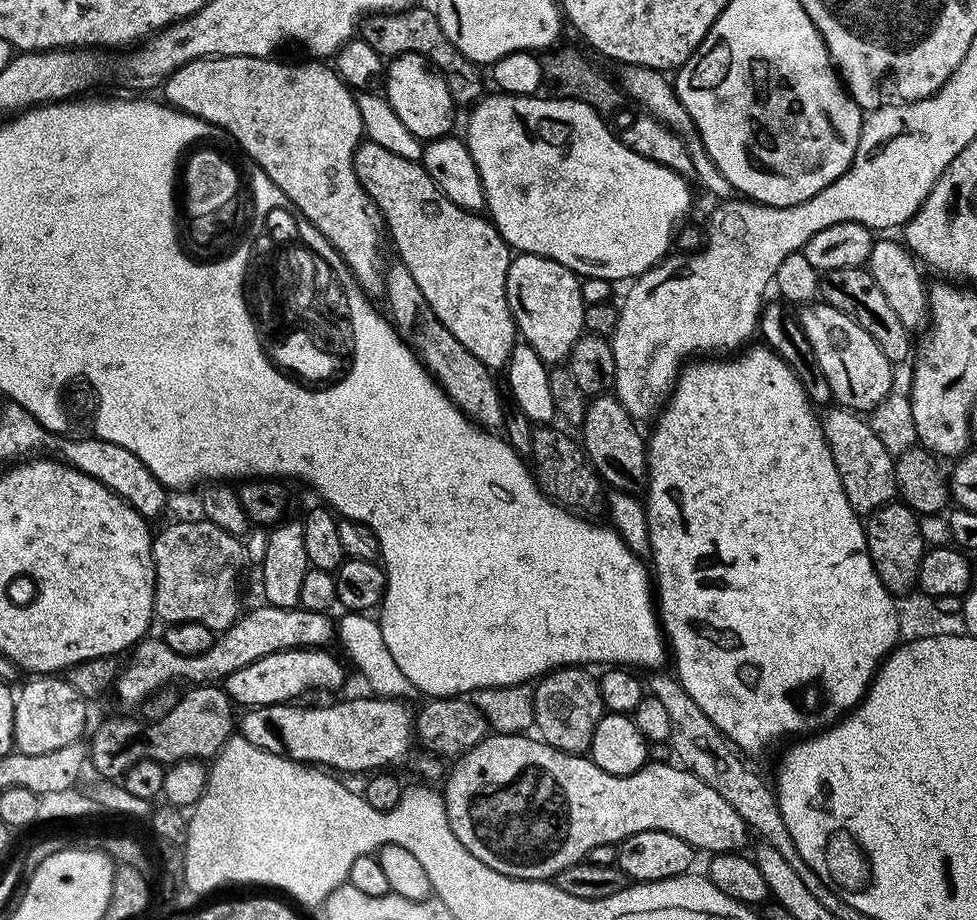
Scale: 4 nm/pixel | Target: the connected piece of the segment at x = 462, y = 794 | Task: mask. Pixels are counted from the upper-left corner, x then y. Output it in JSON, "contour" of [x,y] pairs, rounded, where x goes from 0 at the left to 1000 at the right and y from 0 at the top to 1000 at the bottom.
{"contour":[[[501,798],[496,800],[493,807],[489,807],[489,811],[485,811],[480,817],[475,818],[466,827],[467,830],[463,835],[463,840],[453,849],[452,864],[454,875],[456,876],[456,885],[459,886],[459,897],[461,902],[465,902],[465,907],[469,911],[469,915],[473,915],[473,920],[477,920],[477,924],[481,924],[481,928],[485,928],[485,933],[489,933],[489,937],[497,937],[497,941],[502,941],[502,946],[510,946],[510,950],[518,950],[522,954],[530,954],[531,957],[556,957],[564,958],[575,946],[579,946],[579,941],[588,941],[593,939],[595,935],[602,932],[604,924],[608,924],[608,920],[620,920],[621,917],[634,918],[635,914],[641,912],[645,907],[653,907],[657,902],[678,902],[682,907],[694,907],[694,911],[698,911],[702,916],[708,918],[709,923],[716,922],[724,928],[732,928],[735,926],[757,926],[760,917],[768,910],[768,901],[766,896],[756,887],[755,882],[751,880],[747,873],[743,872],[734,860],[729,859],[718,846],[711,843],[710,840],[704,839],[697,833],[688,830],[670,830],[664,828],[655,835],[649,841],[641,841],[634,843],[633,841],[620,841],[620,837],[616,837],[616,833],[612,833],[601,821],[591,820],[588,817],[576,817],[570,813],[565,813],[558,809],[552,802],[546,802],[544,799],[533,798],[531,800],[513,800],[511,798]]]}

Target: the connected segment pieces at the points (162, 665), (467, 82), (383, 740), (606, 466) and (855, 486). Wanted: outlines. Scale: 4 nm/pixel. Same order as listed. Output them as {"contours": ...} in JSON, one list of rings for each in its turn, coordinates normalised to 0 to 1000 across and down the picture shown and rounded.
{"contours":[[[[267,657],[256,664],[254,662],[243,671],[241,677],[224,688],[217,697],[214,707],[207,711],[199,713],[188,713],[178,711],[178,707],[174,707],[168,699],[167,695],[151,696],[144,695],[142,700],[136,703],[133,717],[129,724],[124,725],[117,740],[117,753],[119,752],[122,761],[127,765],[142,766],[154,753],[160,752],[161,749],[171,747],[178,739],[190,739],[192,743],[201,746],[209,746],[226,740],[230,735],[238,732],[240,728],[248,727],[255,723],[256,720],[263,718],[264,715],[271,714],[274,711],[290,709],[305,703],[311,704],[334,704],[339,697],[343,697],[343,673],[338,672],[338,667],[334,665],[315,664],[311,660],[304,659],[302,661],[291,661],[282,658]]],[[[423,7],[410,9],[407,13],[382,13],[373,18],[366,30],[366,39],[381,53],[387,54],[391,62],[400,63],[423,57],[437,65],[458,87],[459,97],[468,114],[482,115],[492,108],[496,99],[495,87],[491,84],[492,75],[479,65],[477,59],[473,59],[473,54],[469,54],[469,50],[456,41],[456,37],[452,37],[452,28],[441,8]]],[[[372,754],[365,761],[352,761],[349,765],[332,765],[329,770],[310,770],[307,763],[296,763],[294,765],[265,765],[263,770],[255,770],[249,776],[250,779],[245,779],[244,798],[248,802],[252,802],[252,807],[256,807],[256,811],[264,811],[264,815],[272,815],[276,820],[285,820],[286,822],[294,822],[297,826],[306,826],[316,833],[331,833],[336,837],[348,839],[373,839],[372,841],[380,840],[382,837],[393,837],[398,833],[405,833],[408,826],[414,826],[418,822],[418,816],[421,815],[422,809],[424,813],[424,778],[420,773],[418,775],[417,764],[410,763],[405,759],[396,757],[386,757],[384,754]]],[[[631,429],[608,430],[601,436],[598,458],[592,464],[592,478],[611,516],[623,532],[648,537],[660,534],[663,489],[660,471],[655,471],[655,465]]],[[[859,441],[849,442],[844,448],[847,449],[838,453],[839,466],[843,468],[854,498],[854,511],[858,511],[862,520],[862,533],[866,533],[866,541],[873,554],[878,559],[887,559],[916,545],[919,539],[917,502],[915,496],[903,485],[889,458],[883,451]]]]}

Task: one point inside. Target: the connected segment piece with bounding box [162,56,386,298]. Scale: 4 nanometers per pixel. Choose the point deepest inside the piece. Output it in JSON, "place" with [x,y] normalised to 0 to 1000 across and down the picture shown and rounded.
{"place":[307,134]}

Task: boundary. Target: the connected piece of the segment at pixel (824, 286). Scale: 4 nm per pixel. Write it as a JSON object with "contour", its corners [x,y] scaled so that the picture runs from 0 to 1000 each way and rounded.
{"contour":[[[887,290],[863,291],[842,297],[839,302],[838,325],[854,333],[854,337],[862,337],[862,341],[874,346],[874,350],[878,350],[878,354],[882,354],[882,359],[886,359],[886,363],[890,363],[895,372],[899,372],[903,385],[907,385],[907,389],[914,397],[921,398],[928,387],[930,390],[936,378],[934,366],[927,359],[927,354],[923,354],[919,341],[915,341],[911,328],[903,321],[903,314],[899,312],[899,307],[895,307]]]}

